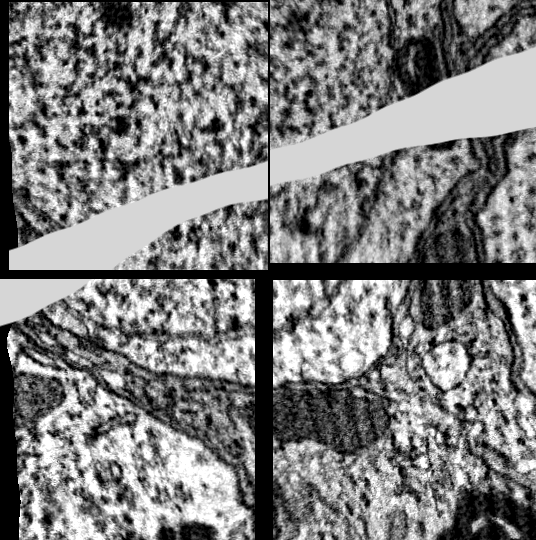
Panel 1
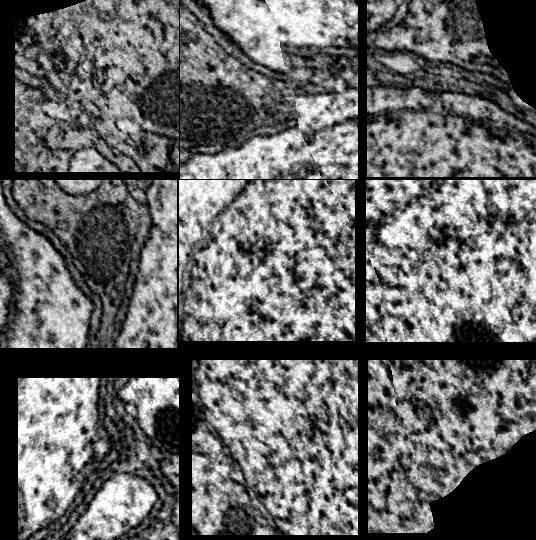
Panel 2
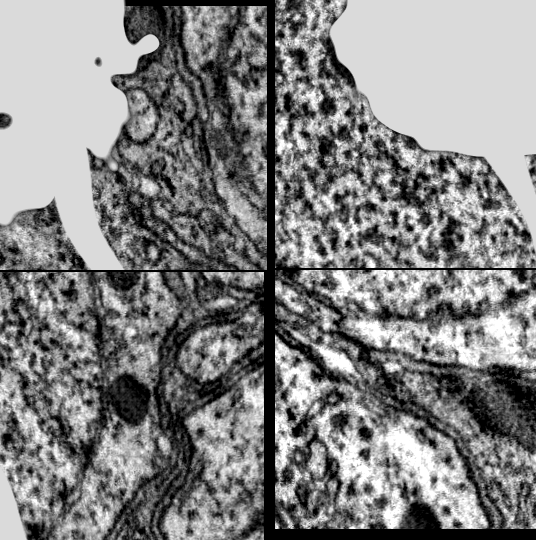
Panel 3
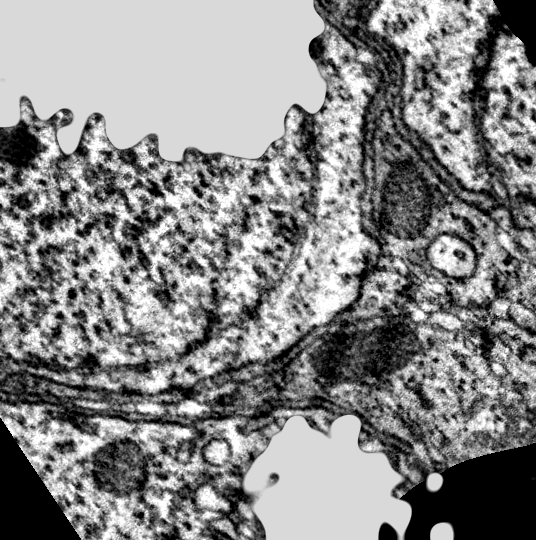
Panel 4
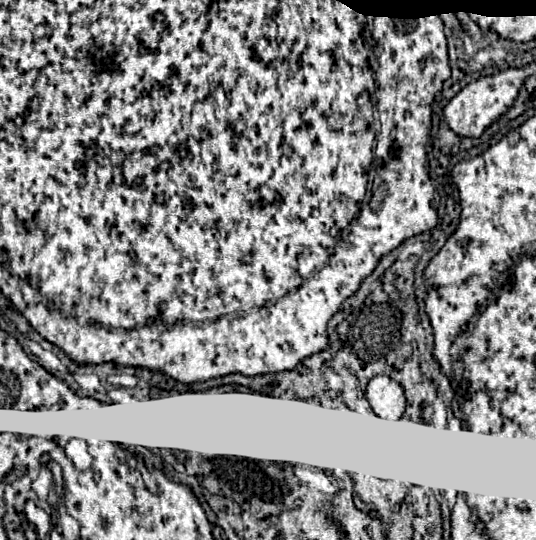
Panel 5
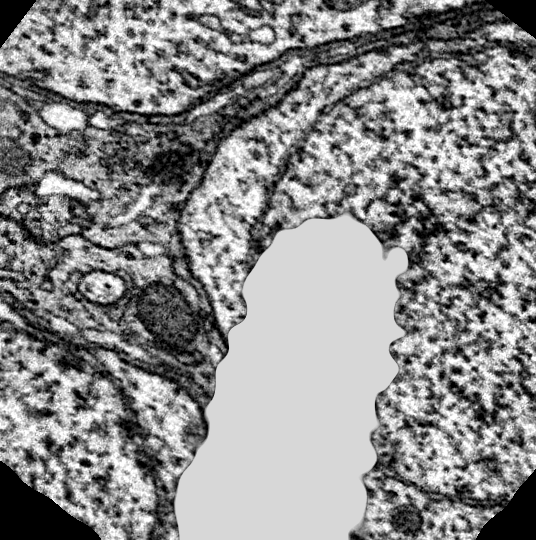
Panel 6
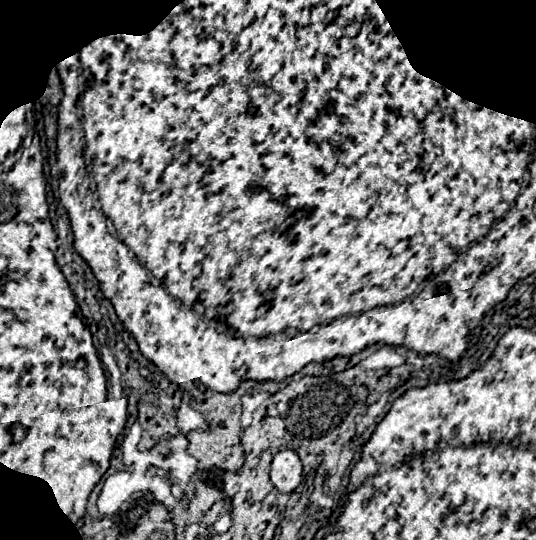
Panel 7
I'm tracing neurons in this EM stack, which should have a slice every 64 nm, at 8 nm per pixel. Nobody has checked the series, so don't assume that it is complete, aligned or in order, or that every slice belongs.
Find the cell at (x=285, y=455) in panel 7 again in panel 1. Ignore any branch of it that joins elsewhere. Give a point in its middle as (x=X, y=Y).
(x=448, y=362)

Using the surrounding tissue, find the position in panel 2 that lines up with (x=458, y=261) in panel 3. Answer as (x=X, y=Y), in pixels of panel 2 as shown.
(x=301, y=209)

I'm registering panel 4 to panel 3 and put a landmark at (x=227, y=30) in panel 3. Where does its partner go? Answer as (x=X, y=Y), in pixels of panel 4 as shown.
(x=484, y=127)

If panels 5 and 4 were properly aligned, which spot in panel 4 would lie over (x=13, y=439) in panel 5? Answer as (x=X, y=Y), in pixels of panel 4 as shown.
(x=155, y=480)

